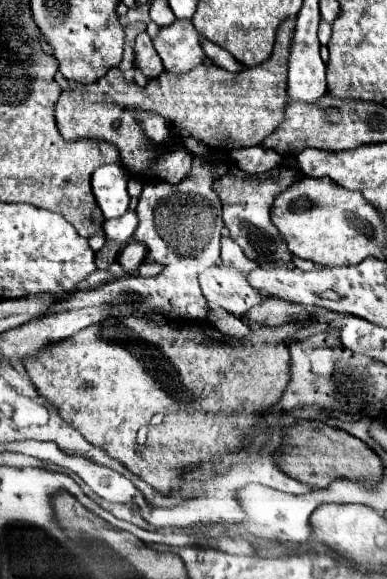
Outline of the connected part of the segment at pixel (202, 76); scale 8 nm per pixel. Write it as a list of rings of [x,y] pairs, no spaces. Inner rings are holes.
[[[287,19],[279,27],[273,55],[265,63],[251,67],[251,69],[243,69],[239,73],[231,73],[231,71],[225,71],[215,65],[199,65],[197,69],[183,73],[183,77],[163,71],[159,77],[149,79],[149,83],[145,87],[139,87],[135,81],[127,81],[119,67],[113,67],[113,69],[109,69],[109,73],[105,77],[101,77],[95,83],[73,85],[71,89],[61,91],[61,97],[55,103],[57,129],[59,129],[61,137],[67,141],[93,139],[93,141],[105,141],[105,143],[115,145],[119,151],[119,163],[131,175],[145,175],[145,169],[149,169],[149,165],[153,165],[153,157],[161,157],[165,151],[187,149],[185,141],[189,137],[195,137],[201,143],[205,143],[209,151],[231,151],[231,149],[261,145],[263,139],[269,133],[273,133],[279,127],[279,123],[283,121],[283,107],[289,101],[289,97],[287,97],[287,57],[289,57],[293,25],[295,25],[295,19]],[[137,111],[157,113],[167,121],[171,135],[165,145],[153,145],[153,141],[149,141],[145,131],[139,129],[139,121],[135,117]]]

